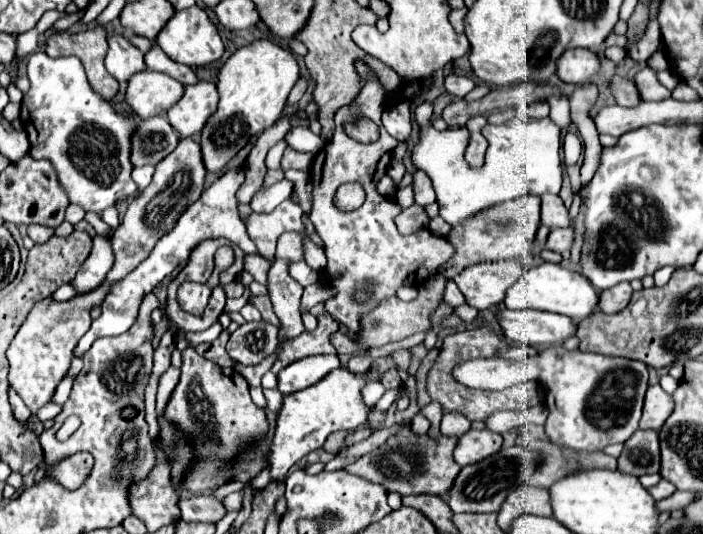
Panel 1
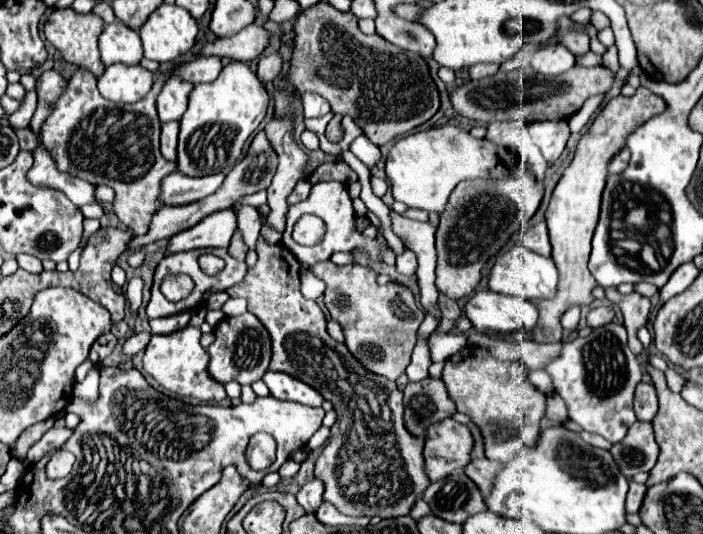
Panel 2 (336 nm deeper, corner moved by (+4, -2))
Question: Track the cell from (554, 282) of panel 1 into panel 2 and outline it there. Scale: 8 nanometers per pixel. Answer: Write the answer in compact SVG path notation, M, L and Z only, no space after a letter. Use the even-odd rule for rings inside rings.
M517 244L509 252L499 254L489 274L489 290L507 296L519 296L525 300L553 298L557 294L557 282L559 282L559 272L553 260L527 250L523 244Z

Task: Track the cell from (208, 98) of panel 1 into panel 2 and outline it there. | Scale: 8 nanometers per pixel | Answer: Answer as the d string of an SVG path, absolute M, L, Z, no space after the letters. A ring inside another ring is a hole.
M169 78L159 96L157 96L157 110L159 110L159 120L161 122L171 122L171 120L181 120L181 116L187 110L187 100L193 90L191 82L185 82L181 78Z

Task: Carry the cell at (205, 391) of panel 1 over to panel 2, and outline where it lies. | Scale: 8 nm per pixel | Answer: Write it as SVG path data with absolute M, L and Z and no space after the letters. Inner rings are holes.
M187 326L187 330L179 330L169 336L151 336L151 342L145 348L143 368L149 372L163 388L183 398L197 398L201 402L221 402L227 398L225 386L217 382L209 370L209 354L201 348L201 330Z

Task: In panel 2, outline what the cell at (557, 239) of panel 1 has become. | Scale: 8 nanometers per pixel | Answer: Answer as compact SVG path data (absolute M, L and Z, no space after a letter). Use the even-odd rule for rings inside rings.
M539 222L539 224L531 226L525 232L525 236L523 236L523 244L529 250L533 250L533 252L549 258L551 256L551 244L549 244L549 234L547 234L547 224Z

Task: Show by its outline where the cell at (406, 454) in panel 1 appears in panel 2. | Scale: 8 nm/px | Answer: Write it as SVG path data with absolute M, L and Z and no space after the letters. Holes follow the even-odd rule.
M433 378L409 382L403 390L403 406L405 428L409 434L421 440L427 438L427 428L431 424L437 424L439 420L451 418L455 414L453 400L449 400L445 384Z

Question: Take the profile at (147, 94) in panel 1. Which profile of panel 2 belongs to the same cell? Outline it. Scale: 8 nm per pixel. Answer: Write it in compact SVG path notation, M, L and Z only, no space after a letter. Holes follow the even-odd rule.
M113 64L105 68L103 76L97 80L99 92L103 98L133 104L147 96L153 88L155 74L145 70L143 66L127 66L127 64Z

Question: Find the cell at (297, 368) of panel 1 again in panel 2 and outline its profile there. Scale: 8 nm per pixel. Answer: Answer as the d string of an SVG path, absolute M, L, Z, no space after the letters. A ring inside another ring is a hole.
M267 370L263 376L263 382L269 386L271 396L279 400L293 400L293 402L303 402L309 406L321 406L323 396L309 384L301 382L299 378L293 378L285 372L271 372Z

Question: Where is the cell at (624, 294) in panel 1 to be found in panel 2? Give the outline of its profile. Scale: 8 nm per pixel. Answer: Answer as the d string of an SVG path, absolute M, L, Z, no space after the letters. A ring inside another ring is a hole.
M595 306L587 314L587 324L591 328L599 328L599 326L609 324L613 320L613 316L615 316L615 312L613 312L611 306Z

